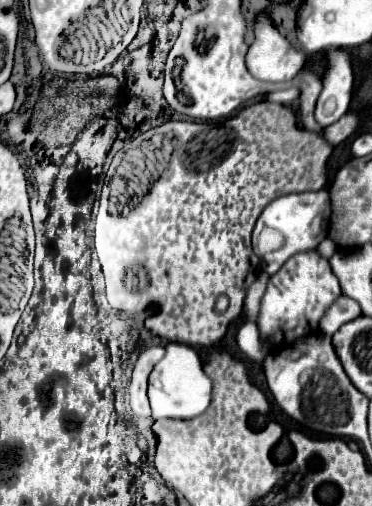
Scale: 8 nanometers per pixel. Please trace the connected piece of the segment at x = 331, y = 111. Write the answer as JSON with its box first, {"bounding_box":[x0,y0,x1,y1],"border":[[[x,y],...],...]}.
{"bounding_box":[315,51,353,127],"border":[[[335,51],[327,57],[329,67],[323,75],[323,91],[317,101],[315,119],[319,127],[329,127],[339,121],[351,103],[353,91],[353,67],[347,51]]]}

